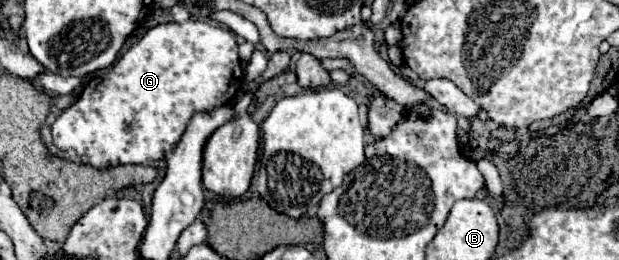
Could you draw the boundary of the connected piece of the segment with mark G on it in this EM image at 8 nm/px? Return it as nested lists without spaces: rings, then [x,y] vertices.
[[[176,20],[172,24],[158,24],[150,28],[144,38],[128,48],[108,72],[92,78],[74,106],[66,108],[52,124],[52,138],[58,150],[74,152],[82,164],[94,168],[110,168],[120,164],[146,164],[162,160],[172,152],[194,112],[210,110],[228,104],[244,78],[236,38],[232,32],[222,30],[204,20]]]

